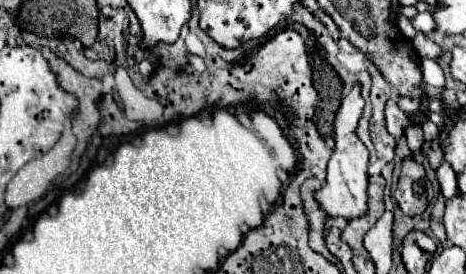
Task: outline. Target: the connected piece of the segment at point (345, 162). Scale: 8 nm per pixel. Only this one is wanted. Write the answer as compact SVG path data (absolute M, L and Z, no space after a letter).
M356 84L350 90L350 94L344 96L342 106L334 120L336 148L328 162L328 180L314 194L316 200L320 202L322 210L326 210L326 214L330 218L344 216L344 218L352 220L352 218L358 218L368 212L368 156L370 156L370 152L356 134L356 126L358 126L358 120L362 118L362 110L364 110L364 98L360 94L360 84Z

